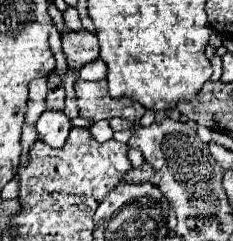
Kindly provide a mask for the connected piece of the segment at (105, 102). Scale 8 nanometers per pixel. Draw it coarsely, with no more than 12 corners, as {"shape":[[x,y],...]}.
{"shape":[[106,77],[74,85],[80,117],[138,123],[144,105],[112,99]]}

